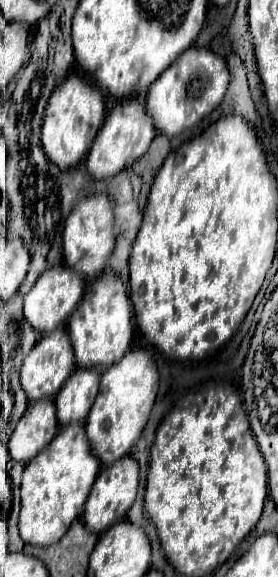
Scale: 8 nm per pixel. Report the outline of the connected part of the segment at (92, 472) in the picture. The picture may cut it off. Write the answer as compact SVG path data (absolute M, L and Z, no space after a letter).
M79 423L63 427L57 437L53 437L53 441L25 465L19 515L21 539L41 547L49 547L61 541L71 523L83 513L89 489L97 479L99 469L101 463L91 449L85 425Z

